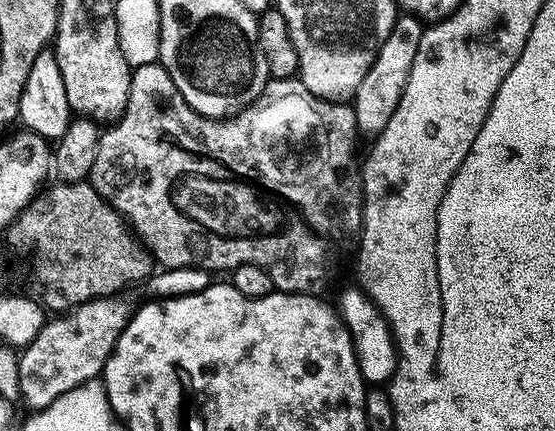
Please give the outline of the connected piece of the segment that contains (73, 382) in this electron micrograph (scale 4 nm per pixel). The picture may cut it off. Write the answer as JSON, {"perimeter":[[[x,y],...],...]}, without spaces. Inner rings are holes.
{"perimeter":[[[125,295],[111,297],[97,297],[93,301],[83,301],[74,305],[62,317],[46,320],[44,327],[35,335],[30,345],[24,346],[17,362],[19,371],[19,387],[21,388],[21,401],[30,405],[30,410],[46,409],[61,393],[71,391],[82,381],[97,379],[102,376],[105,360],[113,353],[119,335],[127,327],[129,318],[135,312],[135,305],[125,298]]]}

